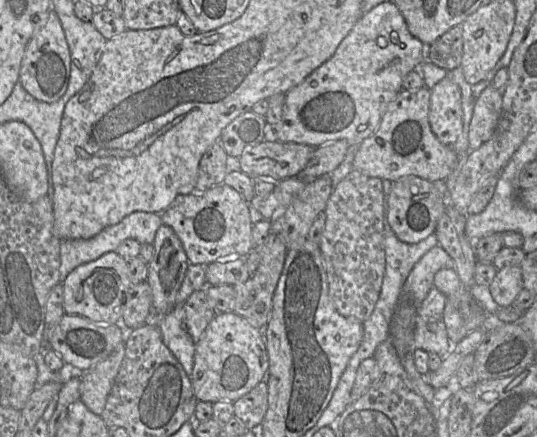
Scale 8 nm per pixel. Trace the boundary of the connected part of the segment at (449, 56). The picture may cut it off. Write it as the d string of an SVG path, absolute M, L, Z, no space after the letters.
M457 25L428 45L428 61L447 71L458 68L463 54L462 34L462 26Z

